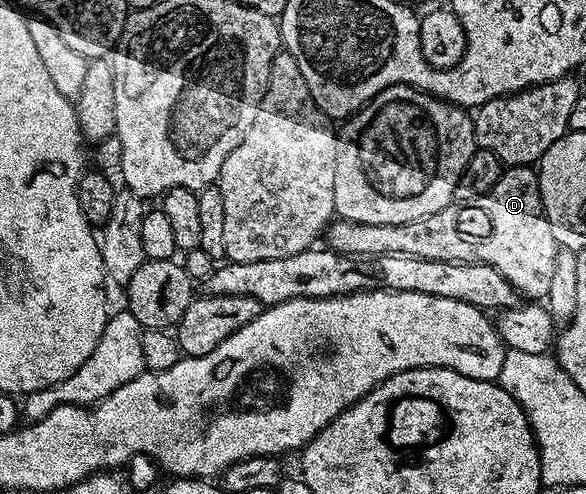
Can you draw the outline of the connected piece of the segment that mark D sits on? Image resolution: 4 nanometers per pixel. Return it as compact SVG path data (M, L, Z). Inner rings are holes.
M512 166L503 169L500 180L484 196L476 200L453 201L440 212L408 224L360 224L343 220L331 221L325 235L329 249L337 254L407 254L420 256L424 260L448 260L449 262L479 262L496 268L506 280L526 300L544 300L552 284L552 275L556 273L556 256L559 244L552 236L552 224L542 211L542 197L538 187L538 175L530 166Z

